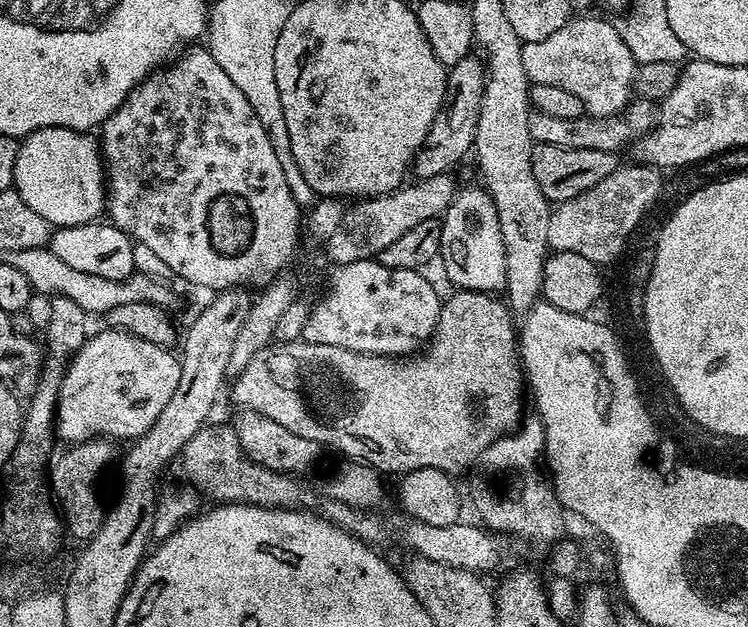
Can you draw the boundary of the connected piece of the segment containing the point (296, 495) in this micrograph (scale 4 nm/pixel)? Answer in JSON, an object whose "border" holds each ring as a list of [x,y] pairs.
{"border":[[[205,426],[198,434],[194,434],[194,438],[186,442],[182,453],[184,476],[201,497],[209,496],[212,502],[222,504],[257,504],[263,508],[291,510],[318,509],[319,498],[308,489],[300,488],[299,479],[271,472],[269,468],[263,468],[262,465],[249,460],[238,442],[236,431],[231,426],[212,427]]]}

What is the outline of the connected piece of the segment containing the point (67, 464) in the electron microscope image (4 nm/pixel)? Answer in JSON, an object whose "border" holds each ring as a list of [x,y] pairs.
{"border":[[[97,438],[86,440],[83,444],[72,444],[65,447],[68,449],[61,456],[59,453],[51,465],[50,488],[58,501],[63,527],[67,535],[69,532],[74,539],[80,542],[87,542],[104,521],[106,508],[105,505],[100,505],[100,500],[96,497],[96,475],[107,466],[108,459],[112,456],[112,447],[114,447],[113,441],[108,438]]]}

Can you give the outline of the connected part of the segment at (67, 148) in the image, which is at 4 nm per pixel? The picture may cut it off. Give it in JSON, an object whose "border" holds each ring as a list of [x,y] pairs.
{"border":[[[43,128],[19,141],[12,188],[34,214],[72,226],[90,224],[105,215],[106,165],[101,141],[94,137],[69,128]]]}

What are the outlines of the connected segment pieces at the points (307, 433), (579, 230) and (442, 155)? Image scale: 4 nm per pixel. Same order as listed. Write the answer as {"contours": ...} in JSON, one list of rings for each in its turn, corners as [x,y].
{"contours":[[[[456,290],[453,293],[449,300],[447,297],[441,303],[436,329],[432,331],[432,337],[428,340],[427,347],[411,356],[375,356],[365,352],[355,352],[342,346],[322,346],[303,338],[289,344],[276,344],[258,350],[258,354],[254,354],[254,358],[250,358],[246,370],[242,370],[231,381],[232,400],[234,403],[240,404],[236,406],[241,409],[253,408],[258,414],[266,414],[266,418],[274,418],[274,422],[286,426],[286,430],[294,430],[294,434],[298,434],[302,438],[307,440],[317,439],[318,433],[316,431],[320,428],[320,412],[316,409],[320,404],[320,372],[316,369],[316,360],[320,360],[322,367],[329,368],[332,371],[328,376],[328,384],[332,387],[332,393],[328,396],[329,402],[332,403],[332,413],[328,416],[328,424],[334,431],[348,436],[348,440],[344,440],[340,444],[342,451],[349,452],[352,458],[359,458],[363,463],[375,468],[377,473],[380,474],[385,474],[384,472],[403,474],[410,470],[422,470],[423,468],[440,468],[449,474],[464,471],[467,473],[475,465],[477,458],[482,454],[482,450],[486,450],[486,446],[493,444],[498,437],[508,435],[519,425],[522,419],[520,399],[526,396],[526,377],[518,359],[518,332],[514,324],[512,328],[514,316],[507,303],[501,297],[499,300],[499,295],[491,292]]],[[[629,163],[629,168],[618,166],[614,174],[606,174],[598,186],[590,186],[586,194],[570,198],[555,205],[550,214],[548,247],[552,252],[573,252],[590,258],[590,262],[607,266],[620,256],[628,235],[640,224],[644,211],[651,206],[662,192],[661,173],[651,166]]],[[[469,54],[466,58],[462,58],[462,62],[448,69],[446,94],[440,112],[430,126],[430,134],[426,134],[423,148],[418,150],[412,162],[411,171],[416,180],[449,173],[452,170],[450,168],[454,167],[467,152],[469,155],[473,151],[478,130],[478,114],[482,110],[485,71],[485,61],[476,54]]]]}

